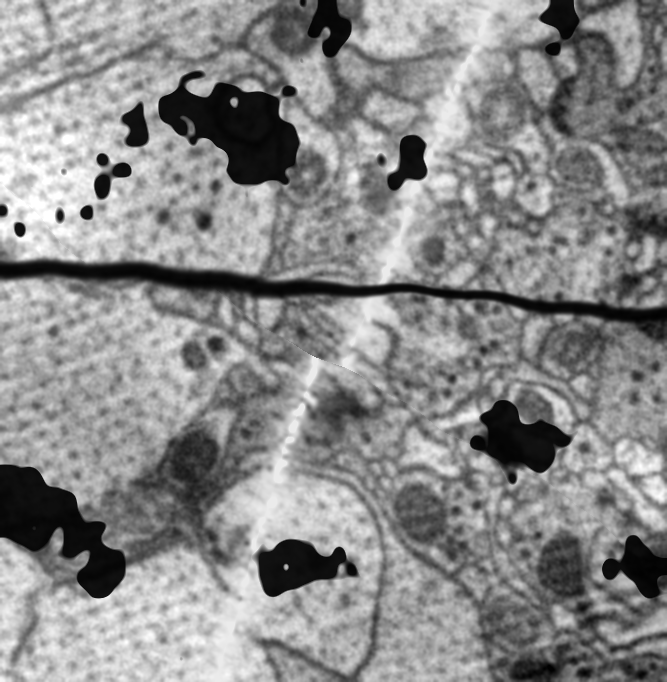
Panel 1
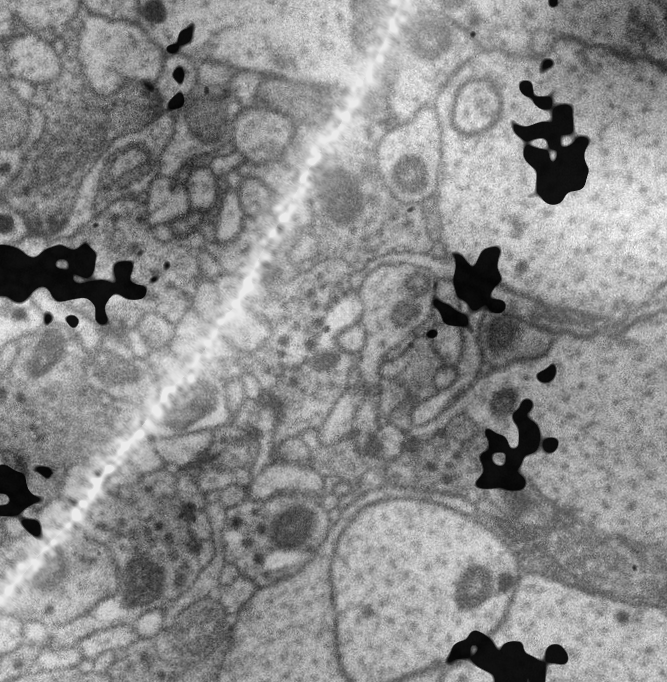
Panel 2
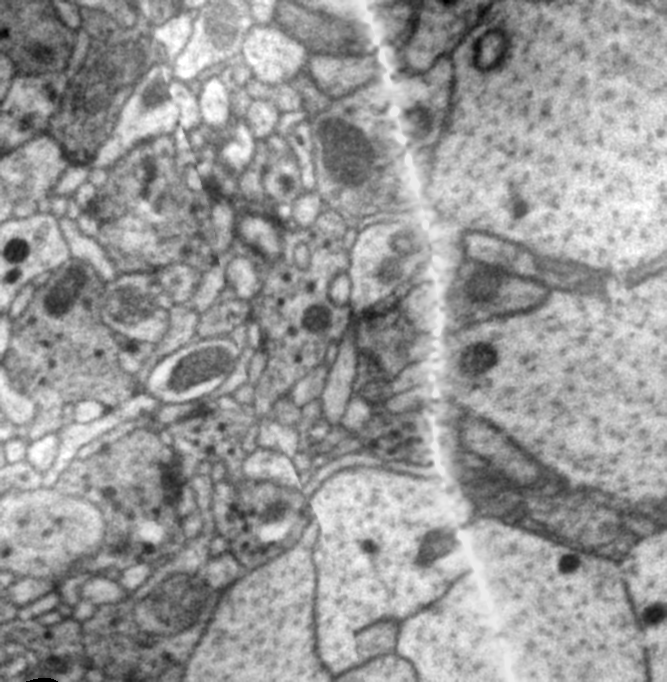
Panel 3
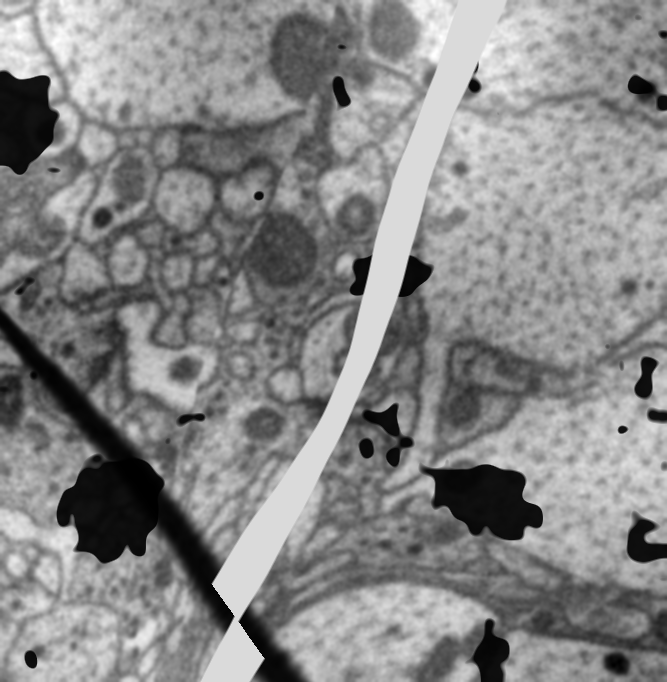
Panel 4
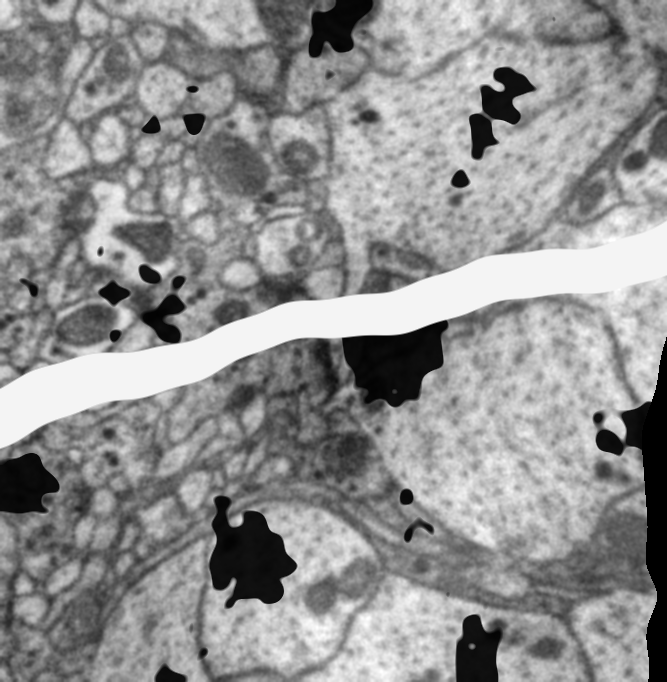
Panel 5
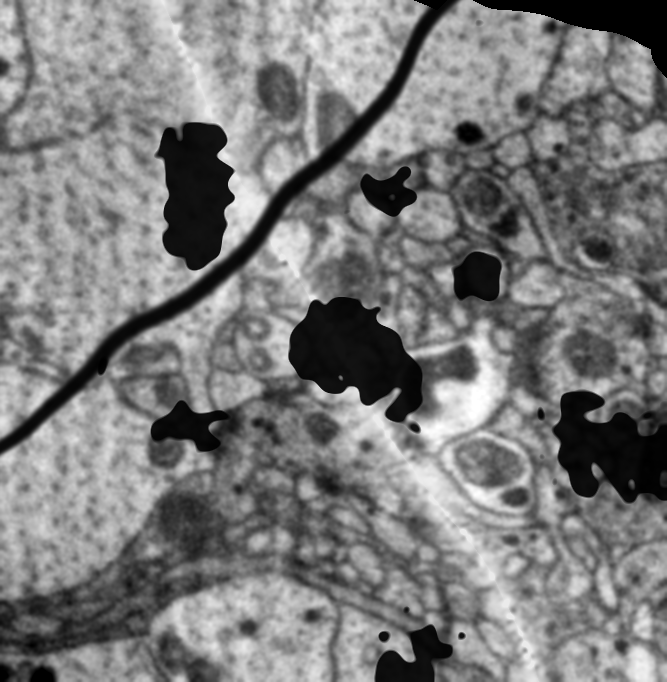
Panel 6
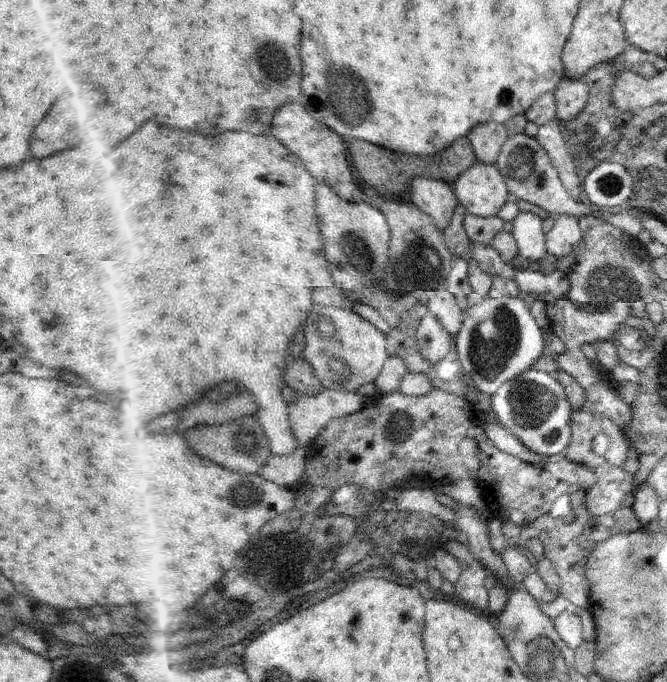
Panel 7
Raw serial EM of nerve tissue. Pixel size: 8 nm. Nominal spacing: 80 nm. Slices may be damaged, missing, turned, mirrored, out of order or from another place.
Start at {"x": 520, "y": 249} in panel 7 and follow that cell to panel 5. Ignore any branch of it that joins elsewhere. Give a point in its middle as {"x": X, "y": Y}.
{"x": 109, "y": 142}

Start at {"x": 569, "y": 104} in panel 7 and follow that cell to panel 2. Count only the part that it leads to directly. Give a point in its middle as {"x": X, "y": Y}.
{"x": 112, "y": 54}

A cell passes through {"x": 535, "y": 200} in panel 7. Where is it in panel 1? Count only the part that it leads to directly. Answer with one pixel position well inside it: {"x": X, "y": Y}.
{"x": 503, "y": 119}

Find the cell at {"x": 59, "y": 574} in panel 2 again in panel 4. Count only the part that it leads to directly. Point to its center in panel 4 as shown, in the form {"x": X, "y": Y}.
{"x": 75, "y": 653}

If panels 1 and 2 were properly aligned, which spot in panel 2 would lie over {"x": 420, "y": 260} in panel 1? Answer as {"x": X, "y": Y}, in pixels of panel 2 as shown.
{"x": 293, "y": 238}

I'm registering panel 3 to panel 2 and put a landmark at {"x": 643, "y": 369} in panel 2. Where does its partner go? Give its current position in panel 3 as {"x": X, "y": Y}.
{"x": 651, "y": 322}

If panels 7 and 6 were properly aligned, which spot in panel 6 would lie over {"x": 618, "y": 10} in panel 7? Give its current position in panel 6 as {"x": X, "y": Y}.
{"x": 601, "y": 58}

